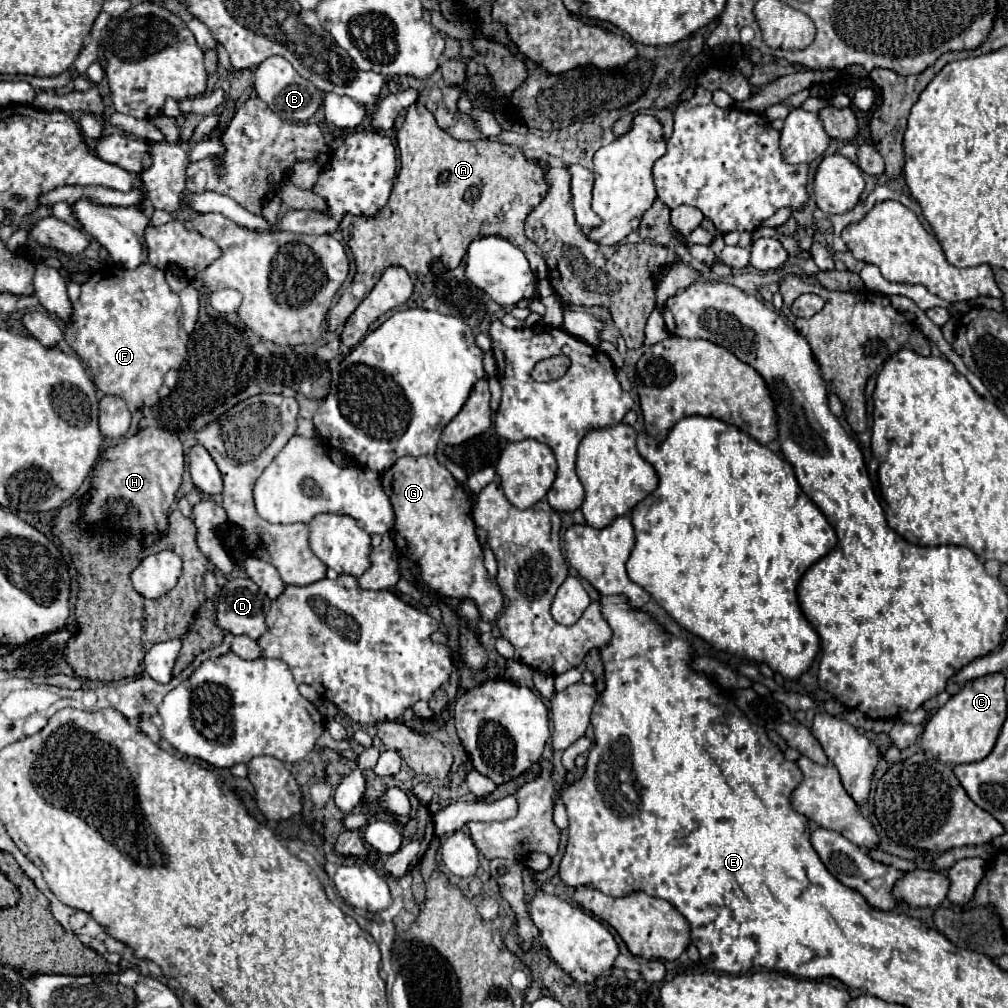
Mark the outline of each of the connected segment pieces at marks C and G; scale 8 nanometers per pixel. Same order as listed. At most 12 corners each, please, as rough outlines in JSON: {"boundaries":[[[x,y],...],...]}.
{"boundaries":[[[1005,674],[967,682],[925,722],[923,750],[983,760],[1007,718]],[[435,454],[381,484],[393,542],[441,596],[493,622],[503,592],[463,486]]]}

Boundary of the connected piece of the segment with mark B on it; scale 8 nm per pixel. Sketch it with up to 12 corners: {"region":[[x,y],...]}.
{"region":[[283,56],[255,68],[253,88],[287,122],[309,120],[323,92]]}

